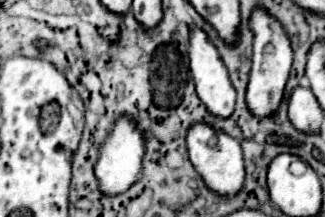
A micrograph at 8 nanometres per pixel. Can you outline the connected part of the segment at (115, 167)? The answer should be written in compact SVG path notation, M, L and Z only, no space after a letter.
M128 116L118 118L110 136L108 136L108 140L104 142L104 146L100 150L100 156L98 156L98 162L96 162L96 168L94 168L100 190L104 194L114 196L114 194L120 194L126 188L130 188L140 176L142 156L144 156L144 136L142 136L142 132L136 128L136 124Z

